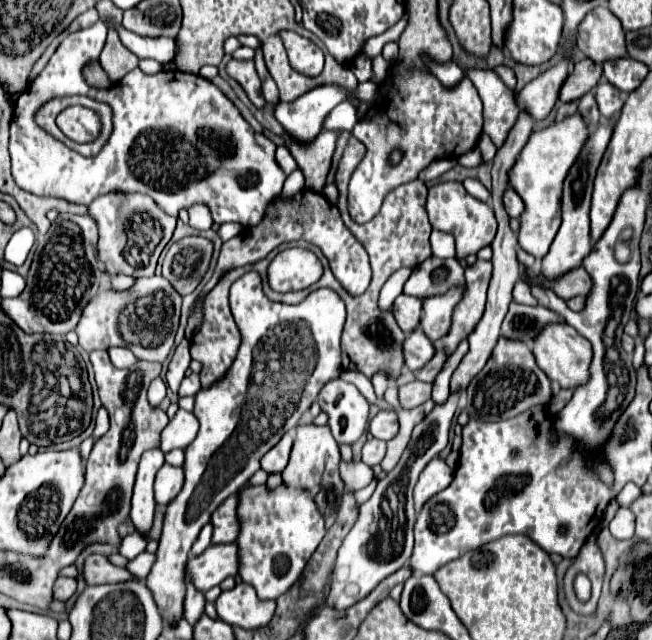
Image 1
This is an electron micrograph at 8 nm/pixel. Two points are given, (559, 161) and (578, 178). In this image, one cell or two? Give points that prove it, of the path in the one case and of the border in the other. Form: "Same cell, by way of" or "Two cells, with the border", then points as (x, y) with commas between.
Two cells, with the border (548, 252), (561, 226), (563, 185), (567, 175), (574, 167), (576, 160), (578, 160), (580, 152), (582, 152), (586, 142), (590, 139), (592, 130)

